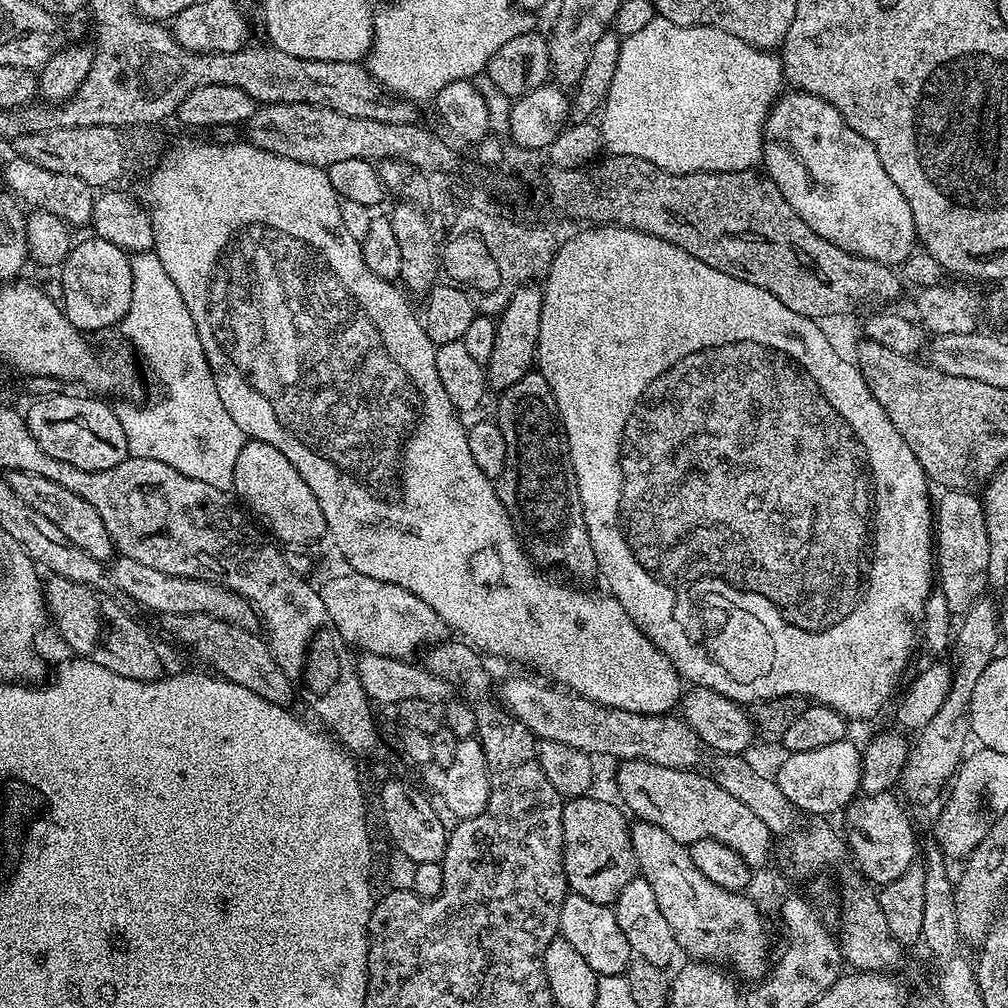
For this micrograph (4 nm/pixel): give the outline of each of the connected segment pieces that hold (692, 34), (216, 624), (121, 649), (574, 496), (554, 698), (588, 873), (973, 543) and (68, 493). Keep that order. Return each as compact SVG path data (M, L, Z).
M656 16L620 41L618 70L598 120L603 147L613 156L646 158L667 172L747 172L764 159L764 123L785 84L784 65L775 51L750 46L726 30L683 28Z
M210 614L165 616L162 623L165 630L178 643L193 648L209 664L207 667L213 673L223 676L238 686L246 686L246 690L254 690L259 696L275 704L289 703L294 682L274 658L263 635L255 636L257 634L255 631L228 624L222 618L214 618Z
M49 575L44 584L47 615L79 659L98 662L98 666L106 666L106 670L114 670L114 674L122 674L122 678L161 679L166 669L151 634L109 592L82 582L70 582L70 578Z
M538 370L527 372L514 386L499 393L500 405L496 408L494 422L506 438L506 466L502 474L495 477L496 493L512 516L512 522L522 533L523 543L537 565L561 564L568 572L576 576L596 576L596 555L594 546L590 546L590 530L586 530L586 518L582 510L582 498L578 494L578 482L568 449L568 438L564 434L564 425L560 411L554 402L550 382Z
M512 676L498 688L499 703L541 741L562 742L565 746L574 746L574 750L582 750L593 758L617 756L617 761L620 762L645 760L658 766L681 770L695 769L696 763L706 753L706 745L679 715L643 716L626 710L607 708L605 704L578 696L571 690L548 682L543 683L527 680L524 676Z
M589 794L565 799L562 810L564 869L569 889L575 895L590 898L590 902L609 906L615 905L624 887L638 876L630 820L617 808L608 800L599 800L596 794Z
M944 490L939 493L940 501L934 504L934 564L938 569L938 591L946 594L946 606L953 614L963 614L974 606L976 600L985 595L989 587L987 580L987 562L989 561L989 543L986 534L981 497L972 492L954 492Z
M12 470L7 473L7 478L10 490L14 490L22 498L22 502L26 502L26 506L38 510L42 518L50 518L50 522L54 522L54 526L58 526L58 530L62 530L62 534L66 534L66 538L74 542L74 546L86 550L86 554L99 561L103 561L104 556L113 555L114 545L102 522L102 514L98 514L98 510L94 510L94 506L90 506L86 498L74 494L74 490L66 490L66 486L58 482L50 482L50 478L42 478L42 474Z

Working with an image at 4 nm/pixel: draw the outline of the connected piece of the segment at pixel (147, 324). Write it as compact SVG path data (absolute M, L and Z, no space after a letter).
M155 251L141 252L135 257L132 270L134 290L130 300L130 310L124 315L122 329L124 336L140 351L142 359L148 363L150 371L156 375L164 397L149 408L131 408L124 402L116 408L118 422L122 422L122 430L126 430L128 455L138 458L154 458L154 462L166 462L166 466L174 466L178 474L186 474L186 478L198 478L198 482L206 482L206 486L214 486L218 490L231 493L234 484L234 468L241 454L246 437L238 422L230 418L226 406L222 406L222 398L218 398L218 386L212 376L210 366L206 362L206 354L202 350L202 338L198 338L198 330L194 326L194 318L182 300L178 286L170 280L166 266L156 257Z

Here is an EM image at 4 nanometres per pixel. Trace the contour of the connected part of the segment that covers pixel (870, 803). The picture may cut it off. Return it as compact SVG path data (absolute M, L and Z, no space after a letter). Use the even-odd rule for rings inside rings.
M895 791L857 795L842 813L842 832L851 859L856 859L855 867L860 875L873 886L883 886L902 878L902 874L917 863L916 832L912 829L911 818L900 805L901 797L896 795Z

